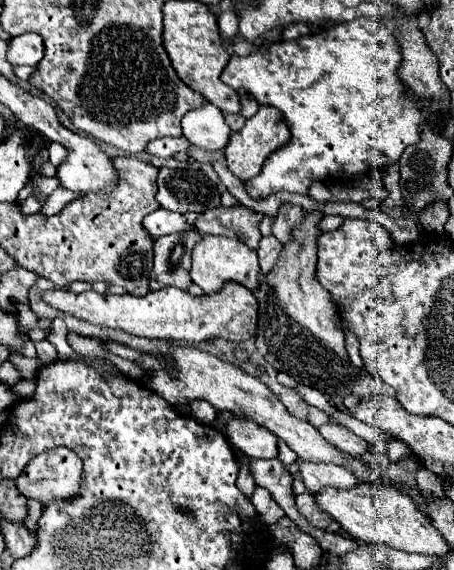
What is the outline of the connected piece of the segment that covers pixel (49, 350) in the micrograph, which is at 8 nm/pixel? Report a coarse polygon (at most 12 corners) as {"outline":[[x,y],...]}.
{"outline":[[41,340],[34,345],[38,358],[47,365],[57,360],[56,349]]}

